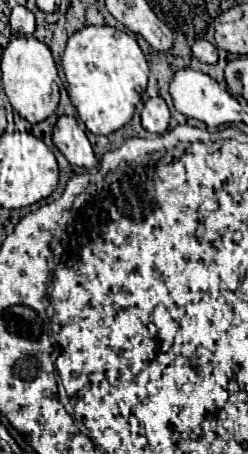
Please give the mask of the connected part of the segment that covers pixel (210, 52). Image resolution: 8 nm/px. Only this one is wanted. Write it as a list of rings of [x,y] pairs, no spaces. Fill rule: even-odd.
[[[195,41],[193,57],[197,57],[201,63],[217,63],[217,49],[209,41]]]

